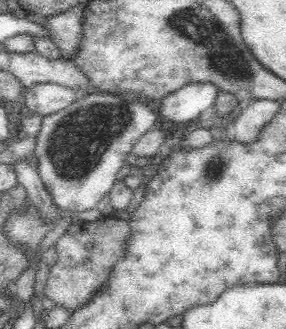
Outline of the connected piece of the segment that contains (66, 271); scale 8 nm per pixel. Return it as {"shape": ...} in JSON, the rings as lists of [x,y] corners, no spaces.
{"shape":[[[111,215],[102,216],[96,222],[75,220],[54,245],[58,259],[49,270],[43,294],[70,313],[82,308],[106,284],[118,258],[126,254],[124,242],[130,232],[128,221]]]}

